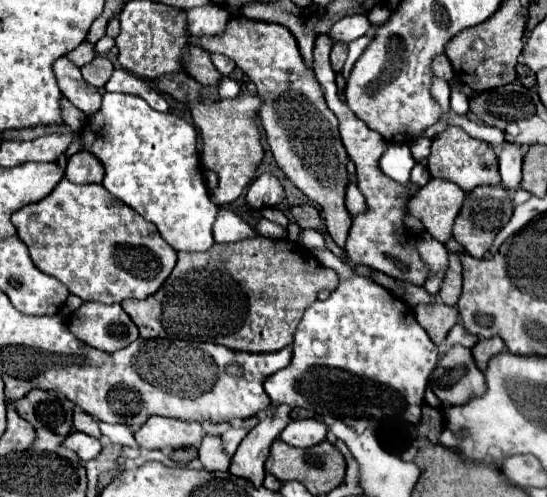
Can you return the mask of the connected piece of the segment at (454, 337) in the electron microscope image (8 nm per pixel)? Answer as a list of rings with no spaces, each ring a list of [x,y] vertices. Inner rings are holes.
[[[456,324],[456,326],[448,332],[446,342],[438,346],[438,350],[440,350],[440,356],[442,356],[442,354],[446,354],[446,350],[450,350],[454,344],[460,344],[460,346],[470,346],[470,348],[472,348],[476,342],[478,342],[478,336],[470,336],[470,332],[466,332],[460,324]]]

